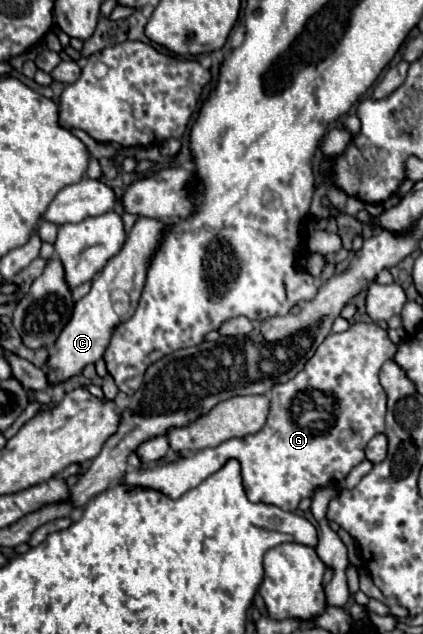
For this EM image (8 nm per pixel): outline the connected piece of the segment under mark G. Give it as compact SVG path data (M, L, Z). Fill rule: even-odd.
M356 322L342 334L328 334L324 344L320 344L308 364L288 382L276 384L270 392L270 414L268 422L258 434L232 438L222 442L216 448L206 448L200 452L192 452L188 456L180 456L174 462L164 466L146 466L140 470L130 468L122 480L124 486L158 490L168 498L180 498L190 488L198 486L206 476L218 472L228 460L238 460L242 466L244 490L250 502L272 504L282 510L294 512L302 498L312 498L318 486L326 484L342 484L348 472L364 460L366 444L384 432L384 414L386 414L386 392L380 384L380 368L386 360L390 360L396 352L396 344L390 342L386 330L378 324Z

